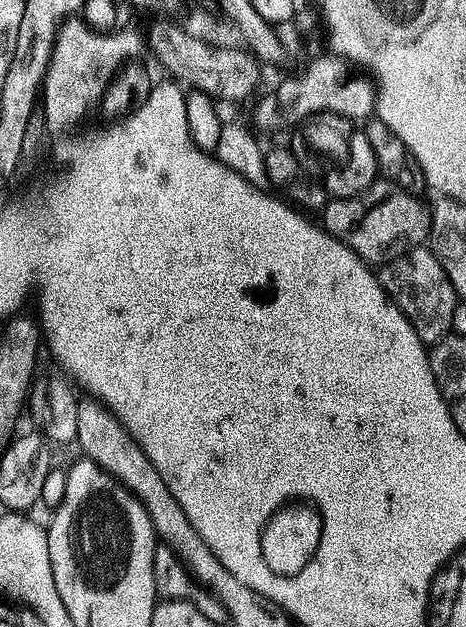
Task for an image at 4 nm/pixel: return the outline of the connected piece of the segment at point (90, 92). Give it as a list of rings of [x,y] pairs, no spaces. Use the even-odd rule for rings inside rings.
[[[80,16],[65,19],[53,46],[49,72],[43,86],[44,112],[49,135],[60,135],[74,129],[94,107],[128,63],[141,59],[146,52],[146,38],[136,30],[115,31],[113,34],[94,30]]]

